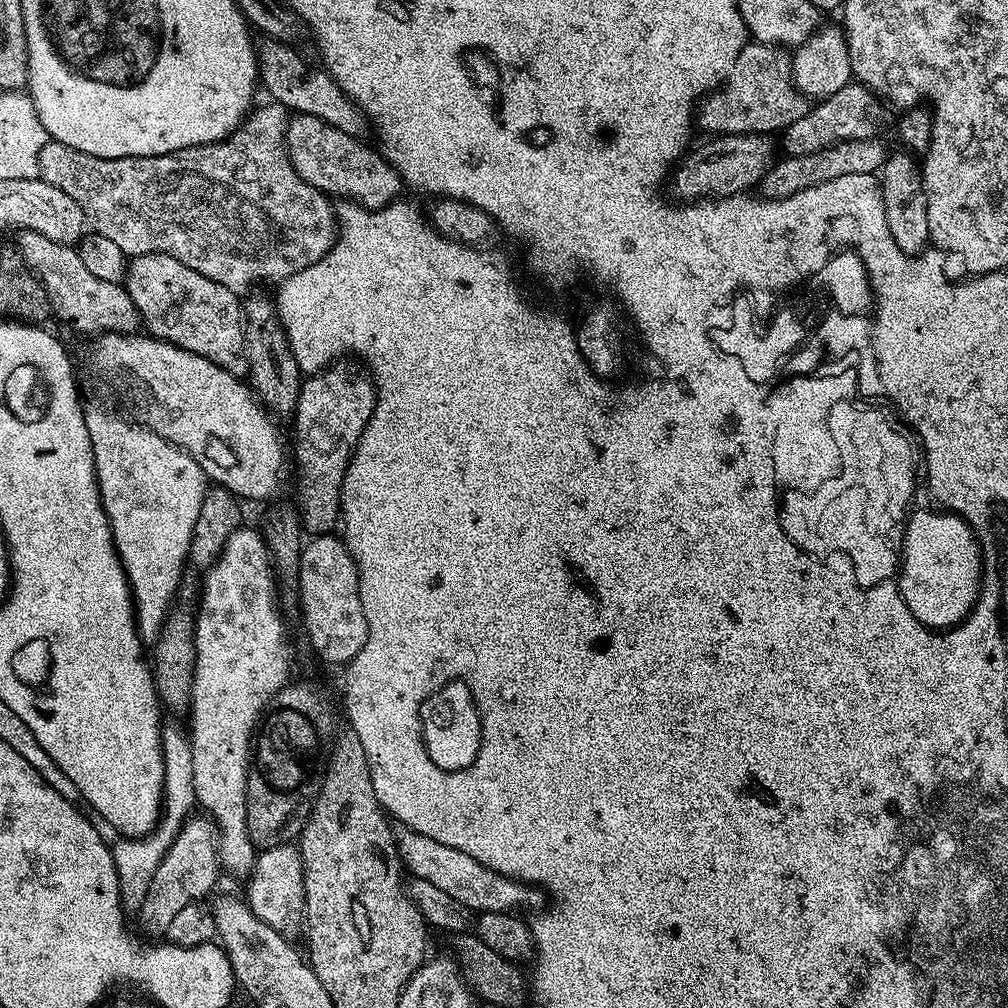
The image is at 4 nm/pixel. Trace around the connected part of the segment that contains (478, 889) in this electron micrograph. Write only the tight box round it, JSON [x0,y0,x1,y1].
[395,826,529,914]

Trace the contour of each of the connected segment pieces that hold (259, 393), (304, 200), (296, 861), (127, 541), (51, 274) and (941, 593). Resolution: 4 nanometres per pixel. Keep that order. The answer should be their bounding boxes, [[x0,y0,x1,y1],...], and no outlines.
[[243,294,302,417],[38,102,338,294],[247,843,304,934],[84,407,210,642],[14,231,141,334],[897,509,983,630]]

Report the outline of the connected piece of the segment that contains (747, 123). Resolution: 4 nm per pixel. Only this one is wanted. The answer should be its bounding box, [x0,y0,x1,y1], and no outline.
[698,42,809,136]

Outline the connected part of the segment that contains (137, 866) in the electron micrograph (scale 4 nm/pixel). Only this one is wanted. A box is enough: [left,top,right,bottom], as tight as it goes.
[114,723,197,914]

